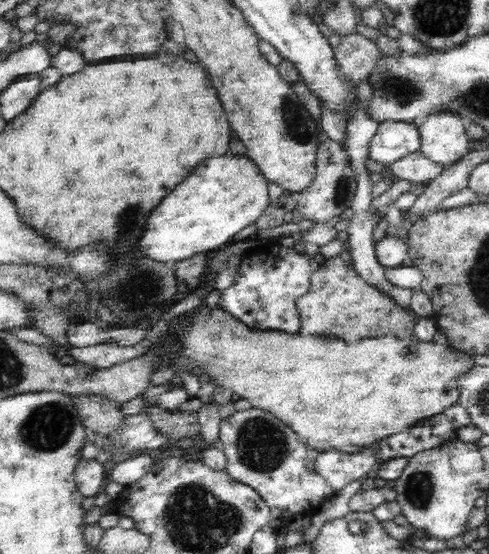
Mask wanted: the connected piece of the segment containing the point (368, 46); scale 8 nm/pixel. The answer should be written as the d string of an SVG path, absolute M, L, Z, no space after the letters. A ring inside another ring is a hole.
M358 32L343 36L334 52L340 72L351 86L356 87L358 82L368 81L368 76L380 56L375 41Z

